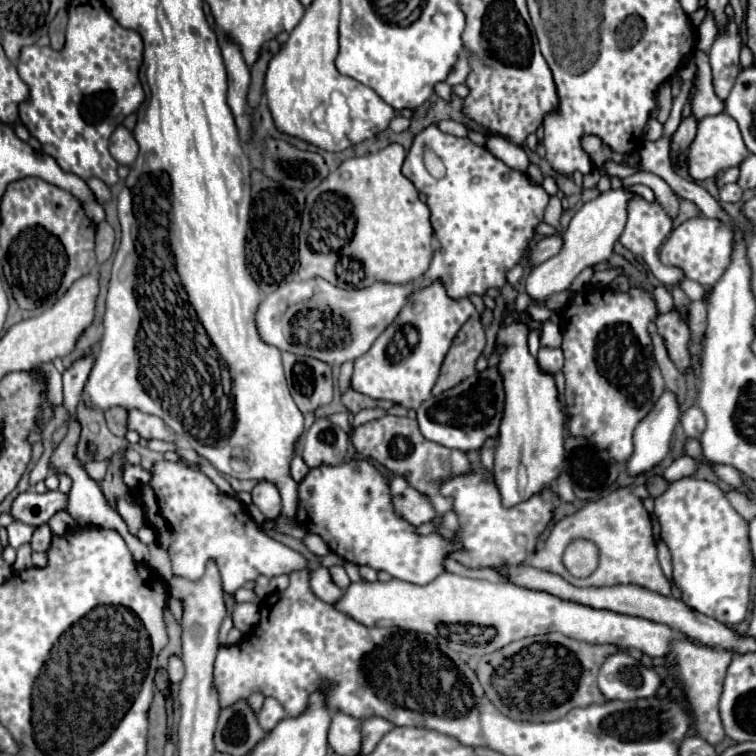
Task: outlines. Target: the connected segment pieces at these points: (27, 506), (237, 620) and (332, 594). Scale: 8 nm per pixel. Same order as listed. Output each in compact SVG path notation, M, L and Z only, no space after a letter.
M26 491L12 501L10 515L14 521L22 521L26 525L38 527L42 523L48 523L48 519L58 511L64 511L66 505L68 505L68 497L60 491L46 491L44 495L36 491Z
M236 603L234 607L234 627L242 633L250 633L260 621L258 605L256 603Z
M318 565L310 571L310 589L324 603L336 603L336 599L340 599L340 595L342 595L342 589L332 583L328 569L322 565Z

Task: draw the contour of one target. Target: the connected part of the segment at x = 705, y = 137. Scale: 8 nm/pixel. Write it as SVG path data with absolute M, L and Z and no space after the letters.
M718 113L712 117L704 117L698 123L698 133L696 133L694 143L690 145L690 149L686 153L686 161L688 161L688 171L690 171L692 179L702 181L702 179L716 177L716 173L720 173L720 171L726 171L730 167L740 165L748 155L750 155L750 151L744 145L738 123L728 113Z

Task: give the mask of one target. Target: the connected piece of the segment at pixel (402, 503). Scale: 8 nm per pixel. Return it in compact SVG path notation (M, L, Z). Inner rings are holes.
M394 477L390 481L390 495L396 515L414 527L428 523L436 517L436 511L432 511L432 503L428 503L424 495L420 495L414 487L410 487L406 479Z

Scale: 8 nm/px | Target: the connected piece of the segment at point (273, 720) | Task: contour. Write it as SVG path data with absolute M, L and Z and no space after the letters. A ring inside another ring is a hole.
M266 697L266 699L264 699L264 705L262 705L260 713L258 713L258 723L260 723L260 727L262 727L264 731L270 731L270 729L274 729L274 725L276 725L280 719L284 719L284 717L286 717L284 707L282 707L276 699Z

